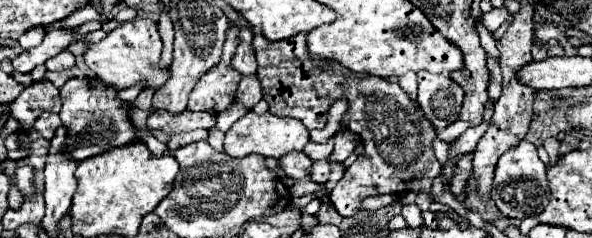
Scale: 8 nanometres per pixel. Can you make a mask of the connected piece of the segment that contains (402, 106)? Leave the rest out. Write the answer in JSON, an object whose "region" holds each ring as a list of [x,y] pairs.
{"region":[[[255,32],[253,48],[257,52],[257,78],[263,88],[263,100],[269,104],[269,112],[275,116],[289,116],[301,120],[309,130],[323,128],[331,104],[339,98],[349,100],[349,110],[343,118],[349,130],[359,134],[365,152],[349,168],[343,178],[331,190],[331,202],[341,216],[353,216],[359,212],[359,202],[375,194],[395,192],[429,192],[433,178],[441,172],[441,166],[433,154],[431,142],[435,128],[427,118],[417,116],[415,104],[401,90],[399,84],[391,84],[379,76],[359,76],[337,62],[315,62],[307,50],[305,34],[297,34],[283,42],[269,42],[263,34]]]}

